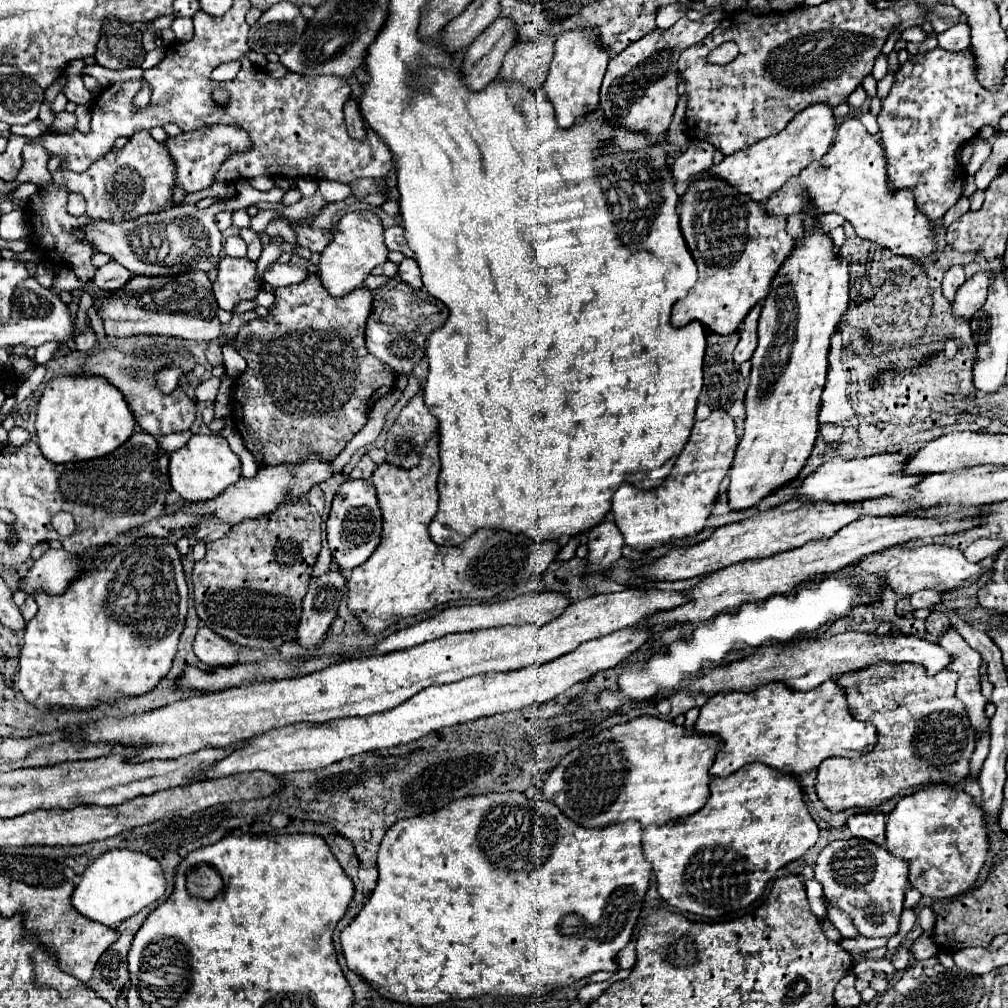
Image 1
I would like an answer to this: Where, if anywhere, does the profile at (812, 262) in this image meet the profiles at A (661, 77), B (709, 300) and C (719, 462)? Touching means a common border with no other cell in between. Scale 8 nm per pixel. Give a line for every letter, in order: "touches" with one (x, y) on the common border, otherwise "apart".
A: apart
B: touches (777, 273)
C: touches (734, 454)

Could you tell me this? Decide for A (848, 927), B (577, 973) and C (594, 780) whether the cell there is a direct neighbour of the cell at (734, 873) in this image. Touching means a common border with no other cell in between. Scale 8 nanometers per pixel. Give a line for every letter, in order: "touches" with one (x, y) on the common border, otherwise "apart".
A: apart
B: touches (643, 853)
C: touches (686, 816)

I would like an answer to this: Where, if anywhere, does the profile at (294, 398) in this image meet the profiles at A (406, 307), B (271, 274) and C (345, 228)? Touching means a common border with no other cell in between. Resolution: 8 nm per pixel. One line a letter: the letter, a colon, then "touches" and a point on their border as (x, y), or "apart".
A: touches (366, 346)
B: touches (292, 284)
C: touches (329, 292)

